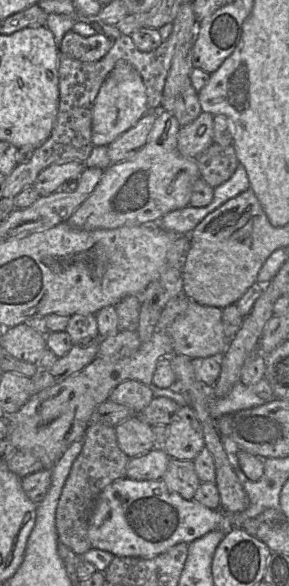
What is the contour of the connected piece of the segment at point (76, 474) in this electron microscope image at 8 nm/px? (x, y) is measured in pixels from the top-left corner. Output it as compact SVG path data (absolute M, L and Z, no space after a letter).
M89 424L81 440L82 449L71 466L55 516L59 542L79 556L92 548L88 538L88 526L99 494L112 482L126 477L126 467L130 459L120 449L112 426Z

